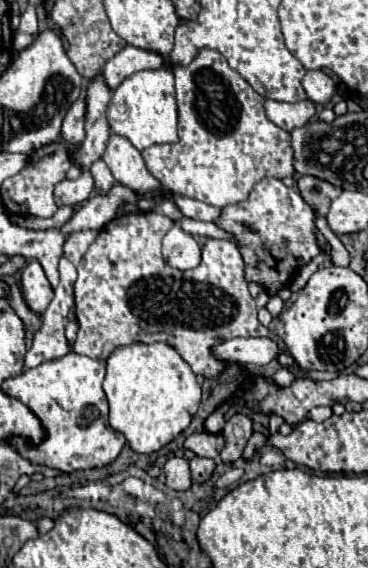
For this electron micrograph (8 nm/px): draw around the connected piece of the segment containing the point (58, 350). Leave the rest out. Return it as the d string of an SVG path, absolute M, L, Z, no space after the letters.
M62 257L60 259L60 285L54 289L54 299L44 311L42 327L34 335L34 343L26 353L26 367L36 367L44 361L60 359L70 353L70 345L64 337L64 327L68 321L68 311L74 305L74 283L76 267Z

